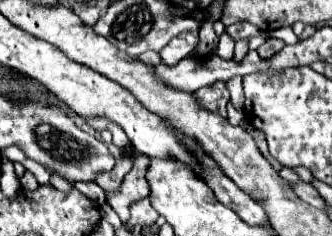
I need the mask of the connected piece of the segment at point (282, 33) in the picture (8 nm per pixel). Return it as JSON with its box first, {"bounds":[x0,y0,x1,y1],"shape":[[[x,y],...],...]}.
{"bounds":[269,26,298,44],"shape":[[[284,26],[276,30],[271,30],[269,32],[269,37],[281,39],[285,44],[295,44],[298,41],[298,38],[293,32],[291,26]]]}

